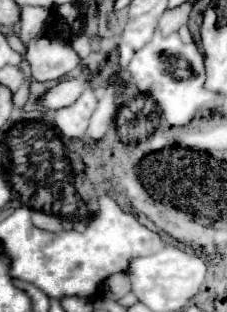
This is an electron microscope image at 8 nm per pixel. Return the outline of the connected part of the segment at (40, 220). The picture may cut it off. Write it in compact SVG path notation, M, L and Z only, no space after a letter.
M33 213L31 219L33 219L33 225L43 229L43 231L49 231L49 233L61 233L61 231L65 231L65 227L61 225L59 217L51 217L47 213Z

